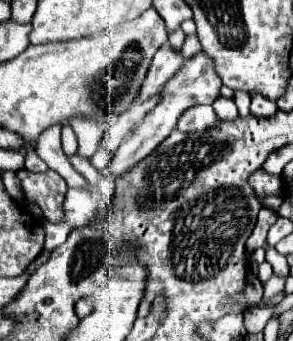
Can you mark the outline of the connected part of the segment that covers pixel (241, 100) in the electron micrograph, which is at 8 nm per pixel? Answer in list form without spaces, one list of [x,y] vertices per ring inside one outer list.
[[[240,90],[234,91],[234,102],[237,105],[239,116],[246,117],[250,114],[251,97],[249,94]]]

